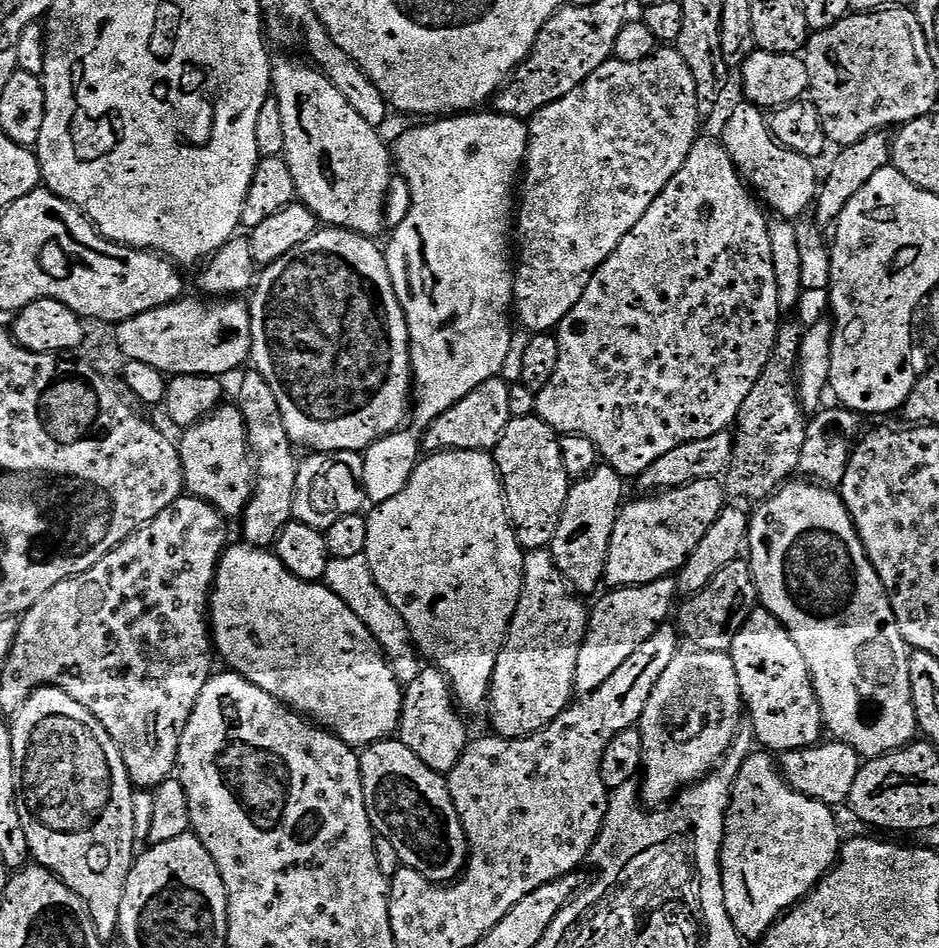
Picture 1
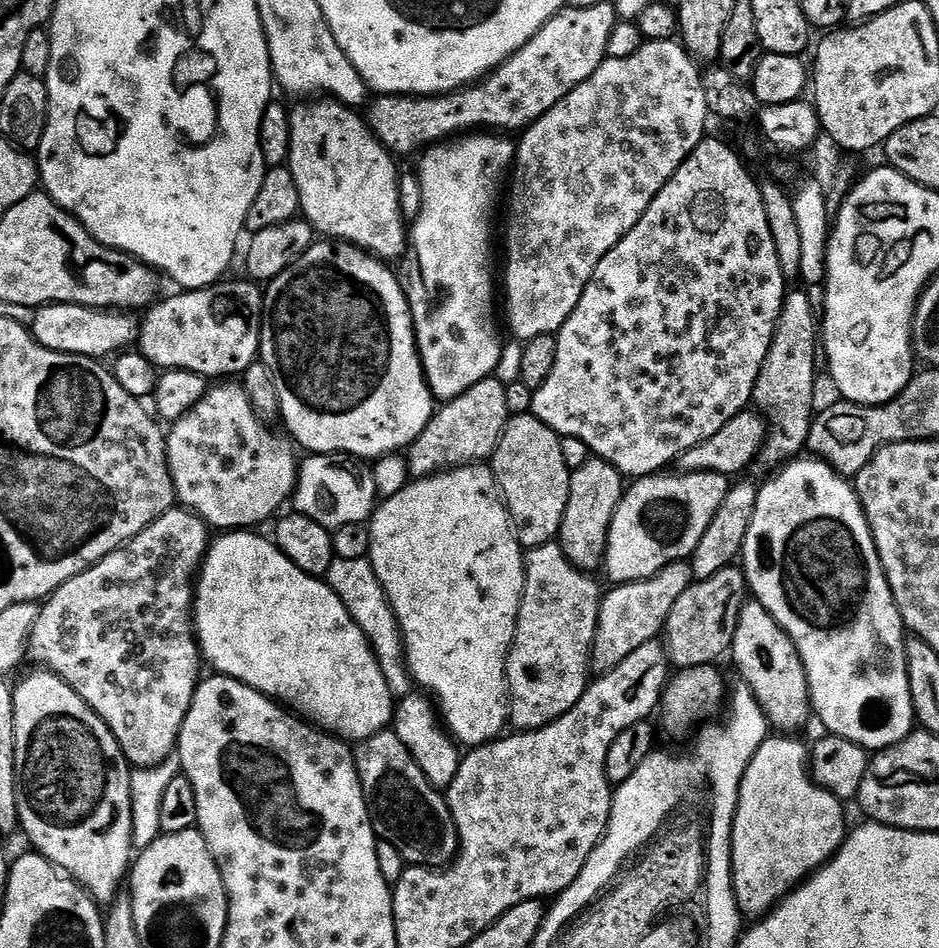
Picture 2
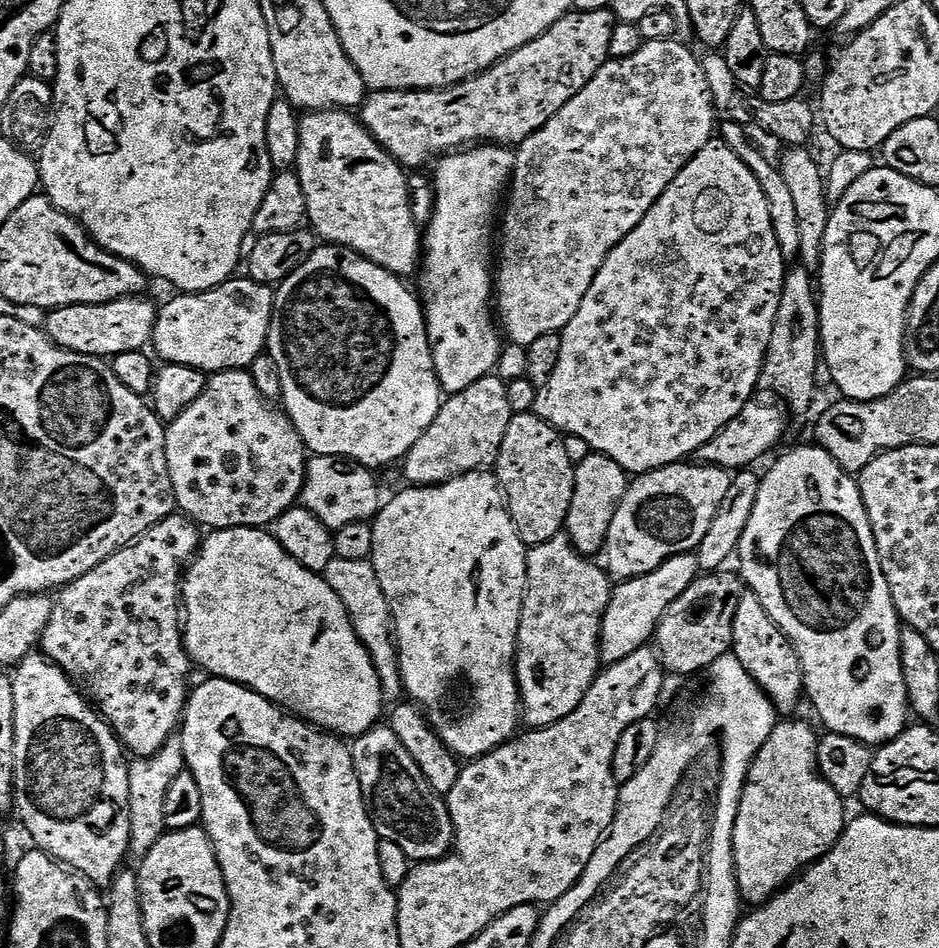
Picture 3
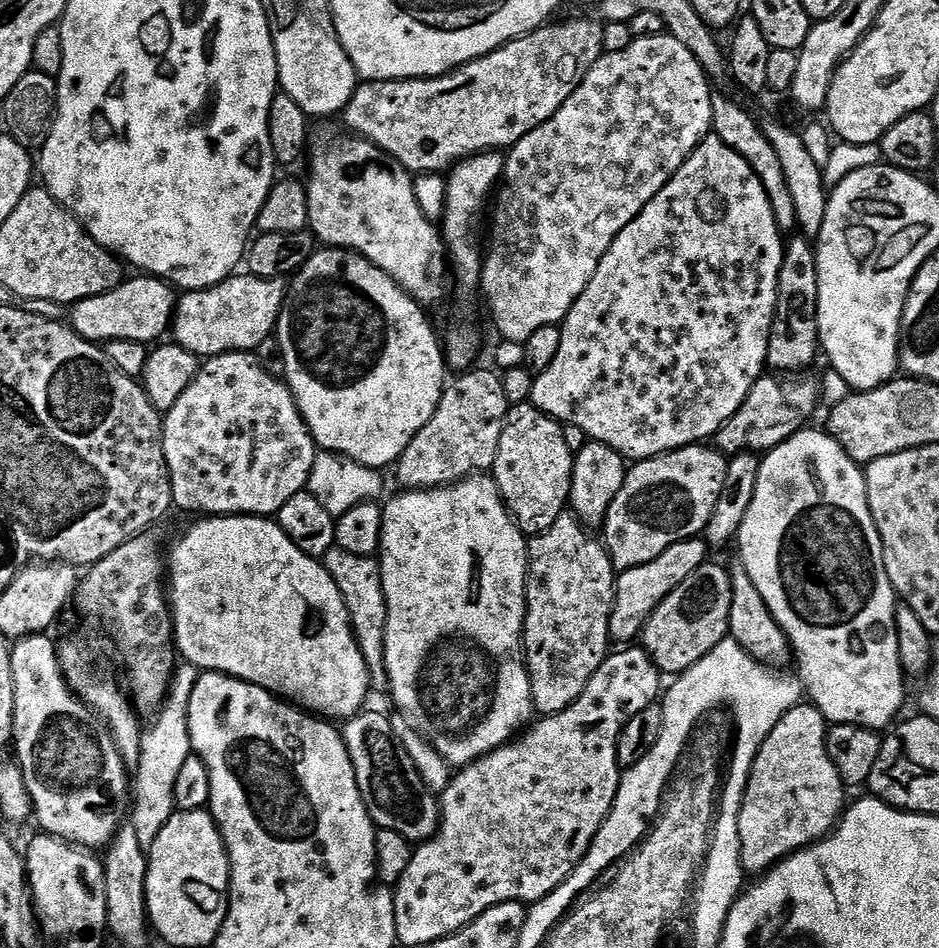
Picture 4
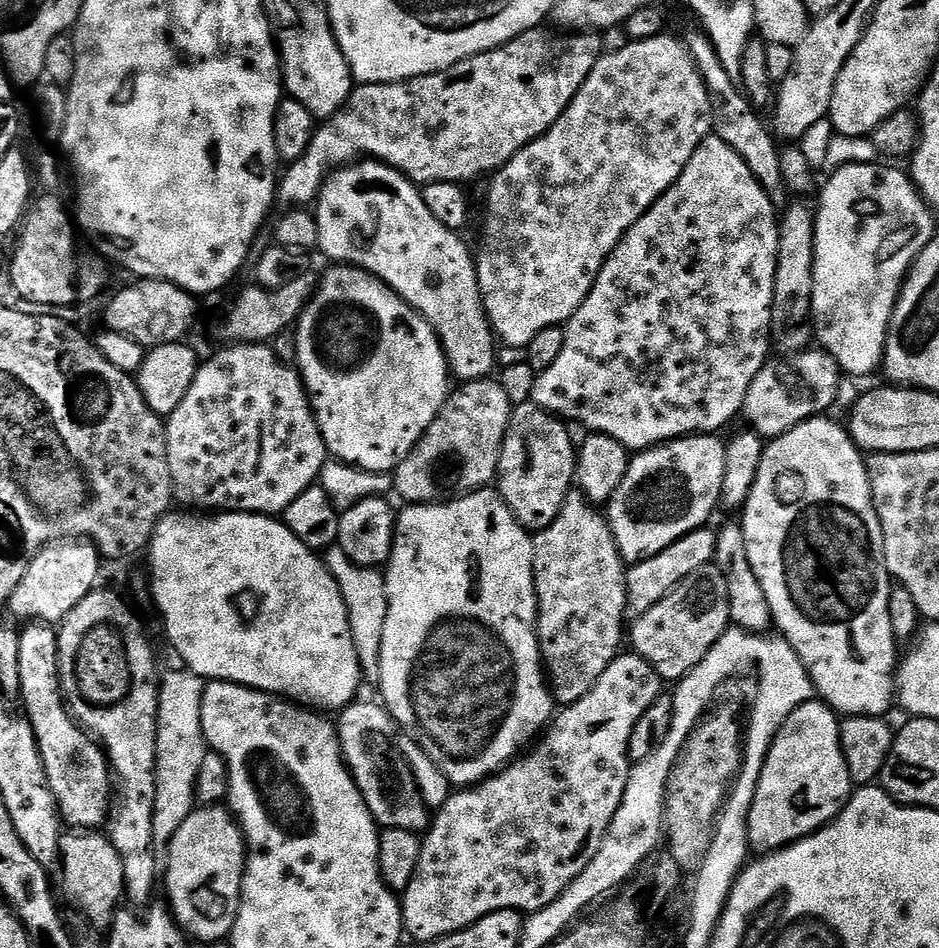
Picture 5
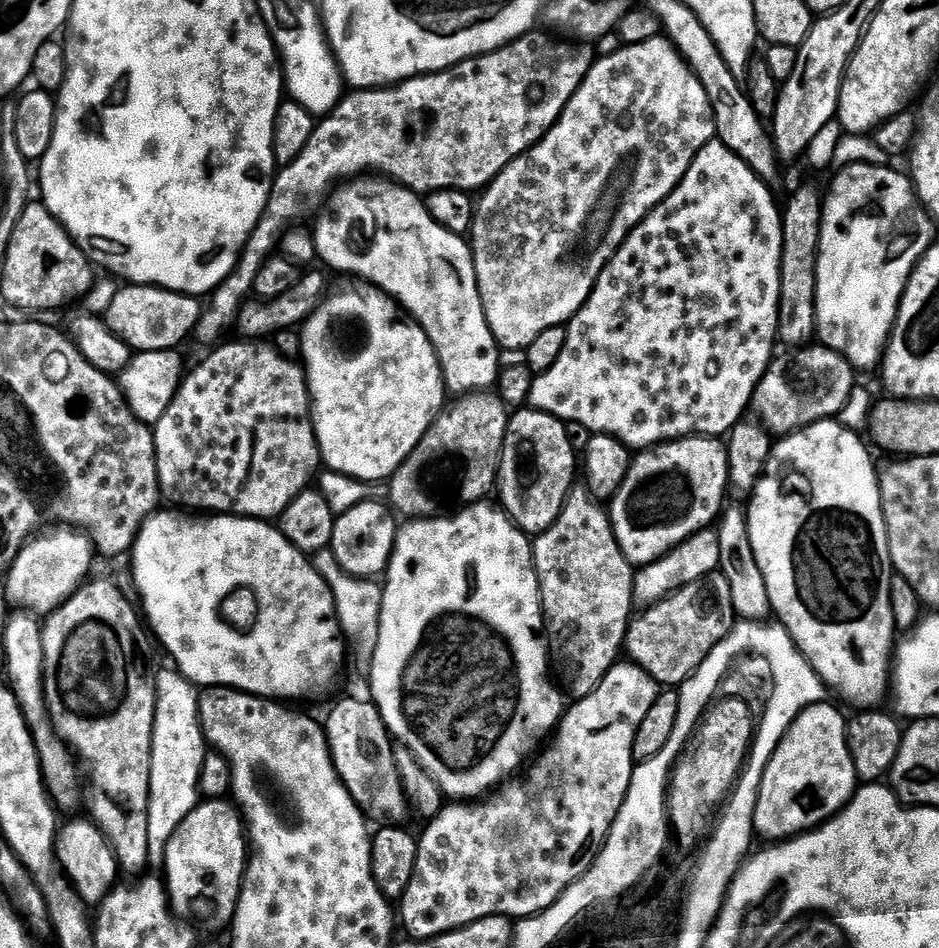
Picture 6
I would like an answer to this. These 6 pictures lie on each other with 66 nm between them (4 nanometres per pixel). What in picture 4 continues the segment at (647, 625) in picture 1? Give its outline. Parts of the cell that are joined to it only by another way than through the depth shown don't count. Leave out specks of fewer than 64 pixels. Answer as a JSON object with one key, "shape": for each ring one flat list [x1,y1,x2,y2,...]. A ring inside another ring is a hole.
{"shape":[[700,538,684,540,668,547,654,562,644,563,640,567,621,572,616,579,616,596,614,610,611,611,610,632,612,640,631,643,641,635,645,622,666,597,678,588,694,571,703,565,708,556,707,543]]}

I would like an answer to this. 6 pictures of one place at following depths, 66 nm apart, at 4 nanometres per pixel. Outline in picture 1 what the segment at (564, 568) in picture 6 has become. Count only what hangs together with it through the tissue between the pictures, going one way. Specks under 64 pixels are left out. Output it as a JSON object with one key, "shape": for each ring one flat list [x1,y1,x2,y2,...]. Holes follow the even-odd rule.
{"shape":[[548,548,534,549,525,555,522,594,494,666,492,687,488,689,486,713,492,719,491,731,495,735,519,740,541,732,573,703,578,652,590,615,583,603,569,588]]}

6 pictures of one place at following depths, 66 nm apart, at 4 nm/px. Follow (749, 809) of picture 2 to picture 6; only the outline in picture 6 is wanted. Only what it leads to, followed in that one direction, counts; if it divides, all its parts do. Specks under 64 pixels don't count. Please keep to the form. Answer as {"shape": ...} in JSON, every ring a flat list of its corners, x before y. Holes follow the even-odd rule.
{"shape":[[828,703,811,704,802,710,802,714,798,714,798,718,794,718,762,774,752,827,757,837,765,836,768,839,765,841,782,842,820,827,824,821,842,811,856,794,858,781,848,745,848,720,834,705]]}

